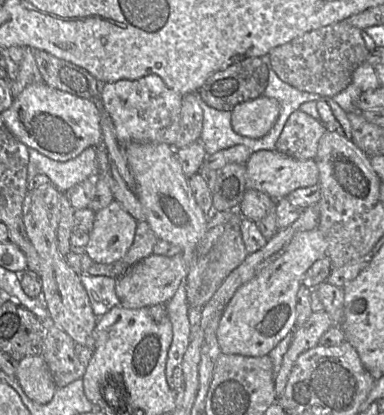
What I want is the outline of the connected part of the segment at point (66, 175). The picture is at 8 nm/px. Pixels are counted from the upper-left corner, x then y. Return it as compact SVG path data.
M88 147L76 158L58 162L29 148L28 179L46 175L60 193L66 193L78 183L97 177L97 148Z

